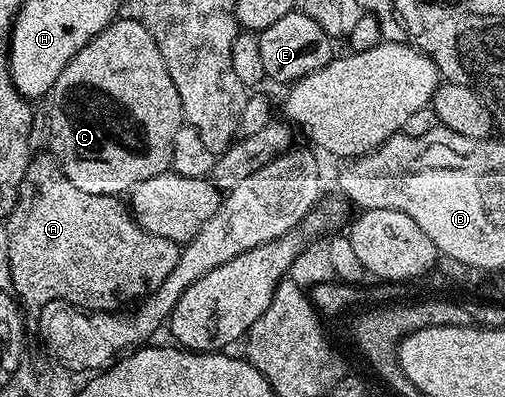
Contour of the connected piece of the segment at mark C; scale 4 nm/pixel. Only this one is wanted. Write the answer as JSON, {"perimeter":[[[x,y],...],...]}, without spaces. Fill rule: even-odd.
{"perimeter":[[[124,17],[114,19],[73,56],[71,63],[63,67],[63,75],[55,79],[47,97],[52,156],[56,157],[67,179],[71,179],[75,187],[91,191],[91,195],[121,195],[143,183],[143,179],[170,172],[171,143],[183,123],[179,91],[175,91],[171,75],[167,75],[167,63],[163,63],[163,55],[159,55],[151,31],[147,31],[140,19],[132,21]]]}

